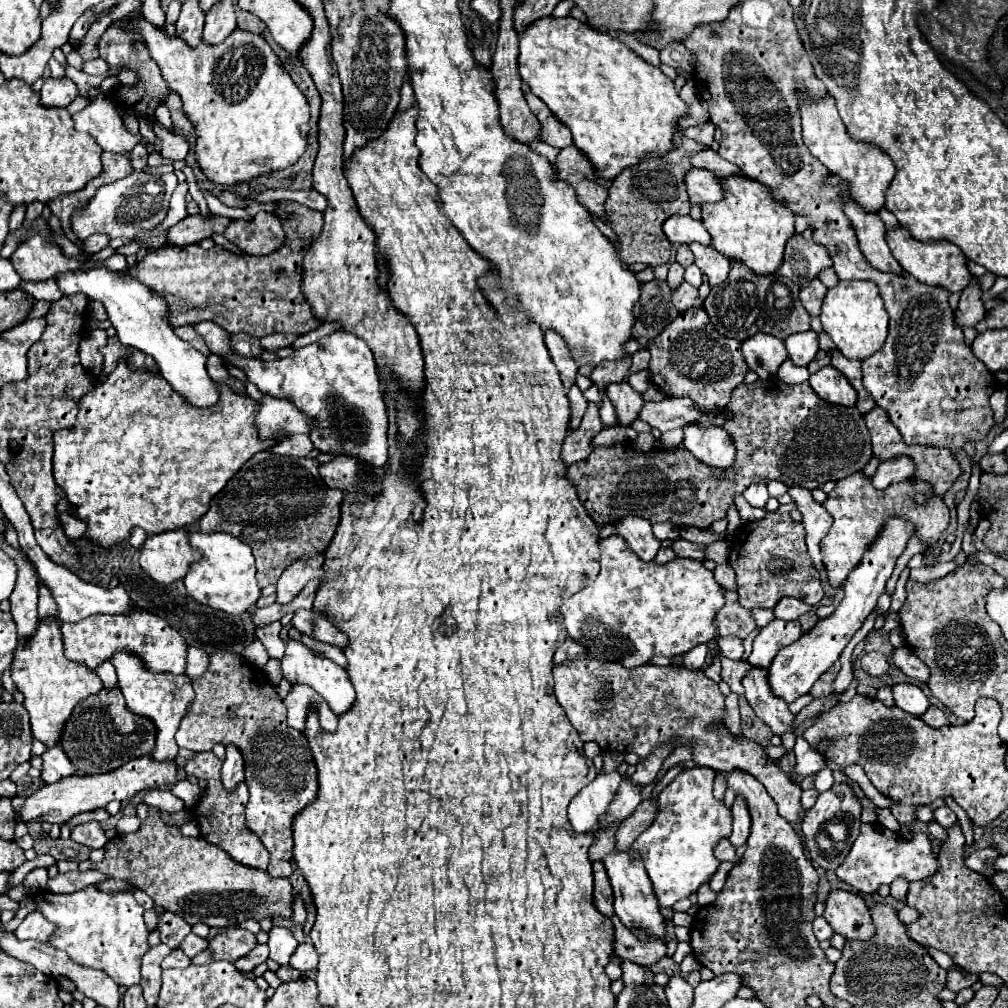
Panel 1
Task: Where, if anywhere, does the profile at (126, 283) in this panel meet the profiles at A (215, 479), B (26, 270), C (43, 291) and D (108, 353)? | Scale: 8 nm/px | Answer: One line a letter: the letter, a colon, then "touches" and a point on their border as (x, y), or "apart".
A: touches (183, 397)
B: touches (67, 271)
C: touches (58, 286)
D: touches (121, 342)

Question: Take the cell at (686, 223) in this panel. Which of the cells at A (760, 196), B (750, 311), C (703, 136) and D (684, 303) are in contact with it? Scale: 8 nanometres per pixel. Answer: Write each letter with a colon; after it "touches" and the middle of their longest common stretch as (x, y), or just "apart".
A: touches (706, 230)
B: apart
C: apart
D: apart

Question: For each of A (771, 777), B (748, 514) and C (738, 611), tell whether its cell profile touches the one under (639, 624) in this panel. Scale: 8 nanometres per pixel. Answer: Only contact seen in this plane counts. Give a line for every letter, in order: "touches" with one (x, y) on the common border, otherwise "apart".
A: touches (615, 661)
B: apart
C: touches (718, 612)

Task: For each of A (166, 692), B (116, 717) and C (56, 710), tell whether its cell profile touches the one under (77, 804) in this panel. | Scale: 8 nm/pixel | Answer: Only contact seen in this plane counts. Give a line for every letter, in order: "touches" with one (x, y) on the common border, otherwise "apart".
A: touches (159, 760)
B: touches (118, 766)
C: apart

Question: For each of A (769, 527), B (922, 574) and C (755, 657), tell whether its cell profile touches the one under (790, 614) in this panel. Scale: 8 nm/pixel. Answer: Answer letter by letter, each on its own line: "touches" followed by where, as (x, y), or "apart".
A: touches (795, 598)
B: apart
C: touches (786, 620)

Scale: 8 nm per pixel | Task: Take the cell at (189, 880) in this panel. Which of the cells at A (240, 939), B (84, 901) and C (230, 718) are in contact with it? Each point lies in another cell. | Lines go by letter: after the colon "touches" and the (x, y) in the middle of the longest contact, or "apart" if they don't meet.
A: touches (231, 926)
B: touches (110, 892)
C: touches (274, 876)

